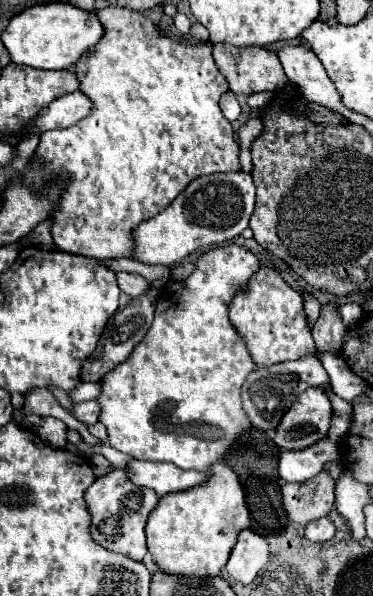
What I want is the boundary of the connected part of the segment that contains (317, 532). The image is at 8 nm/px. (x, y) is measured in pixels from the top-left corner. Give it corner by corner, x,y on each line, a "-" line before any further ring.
320,518
316,522
310,522
306,528
304,528
304,538
310,540
310,542
326,542
334,536
336,528
332,524
330,518

